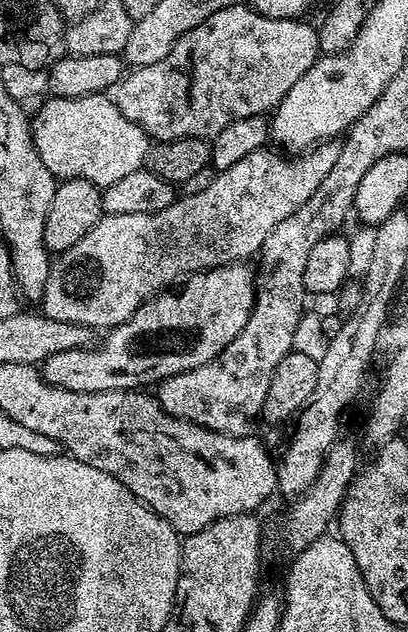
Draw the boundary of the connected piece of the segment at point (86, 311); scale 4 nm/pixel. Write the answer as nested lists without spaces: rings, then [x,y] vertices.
[[[325,142],[303,154],[293,155],[291,158],[281,154],[279,151],[276,151],[277,153],[268,151],[261,150],[247,154],[246,158],[242,158],[240,162],[236,162],[234,166],[227,168],[225,172],[216,172],[213,175],[213,180],[208,185],[205,183],[198,194],[193,196],[181,195],[170,206],[166,206],[166,210],[158,210],[154,214],[114,214],[113,216],[105,214],[101,216],[100,221],[79,242],[74,246],[70,246],[70,250],[62,253],[57,259],[60,261],[57,262],[56,260],[51,265],[42,299],[43,315],[54,318],[58,322],[81,324],[83,328],[111,330],[117,328],[119,324],[127,322],[149,300],[161,295],[161,293],[171,289],[173,286],[179,285],[185,278],[194,276],[197,272],[204,272],[207,268],[221,268],[227,264],[251,261],[251,256],[253,259],[259,253],[260,247],[266,242],[266,238],[270,238],[270,230],[274,230],[274,226],[278,226],[278,222],[284,221],[285,218],[290,218],[290,214],[294,214],[294,210],[298,210],[298,206],[302,206],[306,202],[306,198],[310,198],[310,194],[314,194],[314,190],[318,190],[318,186],[322,186],[323,180],[326,179],[326,174],[330,174],[330,169],[334,166],[334,162],[338,162],[340,144]]]

